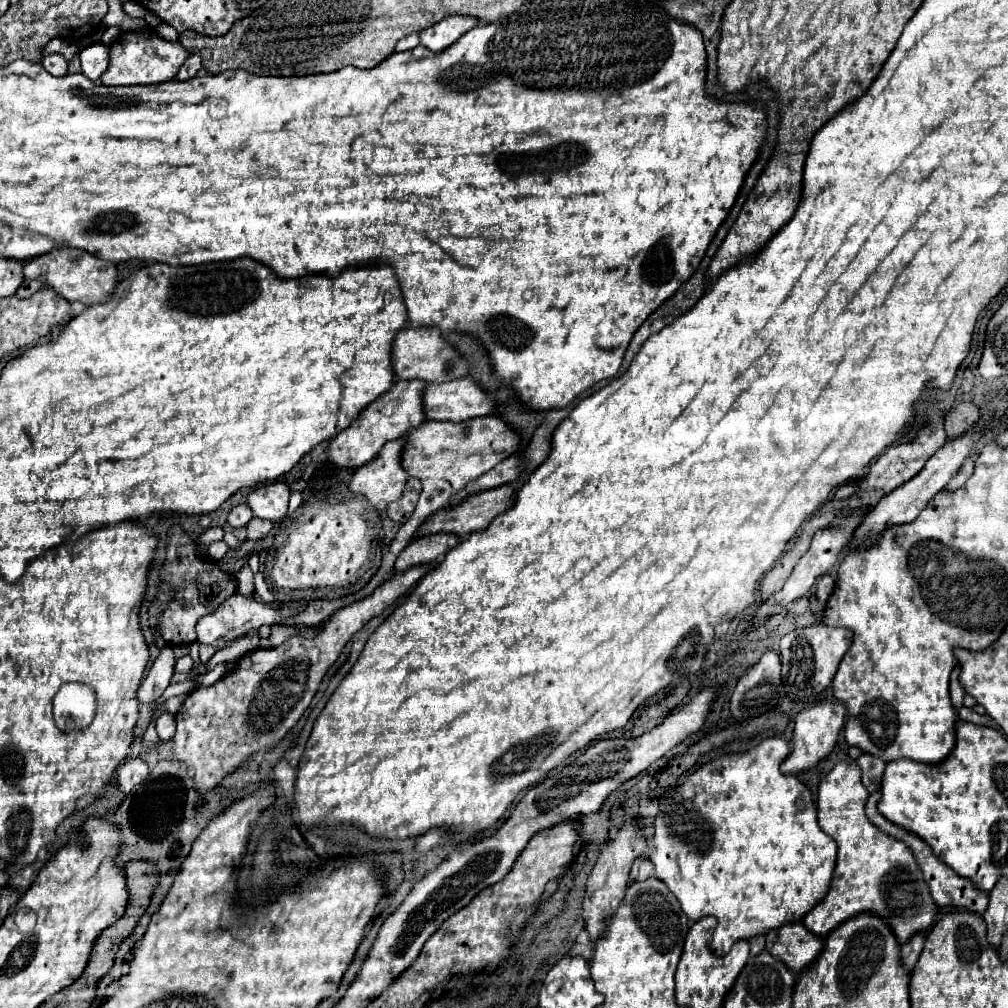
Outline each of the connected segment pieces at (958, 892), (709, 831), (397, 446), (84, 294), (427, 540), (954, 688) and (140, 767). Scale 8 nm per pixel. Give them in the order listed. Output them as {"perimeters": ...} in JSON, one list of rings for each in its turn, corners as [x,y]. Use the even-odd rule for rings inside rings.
{"perimeters":[[[[878,791],[868,797],[866,813],[868,813],[870,821],[872,821],[876,827],[884,829],[888,835],[892,835],[892,837],[904,841],[904,843],[912,849],[912,853],[914,853],[914,857],[916,857],[916,861],[918,861],[918,865],[920,865],[920,869],[922,869],[922,873],[924,873],[924,879],[926,879],[926,883],[928,883],[928,887],[930,887],[930,891],[932,891],[934,901],[936,901],[938,905],[942,905],[942,907],[958,907],[958,909],[966,909],[966,911],[972,911],[972,913],[980,913],[980,915],[982,915],[984,909],[988,907],[988,895],[986,895],[986,893],[980,893],[978,889],[974,889],[974,885],[972,885],[970,881],[966,881],[964,877],[960,877],[960,875],[956,875],[952,869],[948,869],[948,865],[944,865],[944,863],[928,849],[928,845],[924,845],[924,841],[922,841],[920,837],[916,837],[914,833],[908,833],[908,831],[904,831],[904,829],[898,829],[896,825],[892,825],[890,821],[886,821],[886,819],[878,813],[878,809],[876,809],[876,807],[878,807],[878,801],[880,801],[880,793],[878,793]]],[[[770,737],[744,755],[720,757],[718,763],[712,761],[700,767],[684,783],[668,789],[660,801],[650,861],[656,867],[656,877],[668,885],[690,919],[708,915],[718,919],[718,933],[712,941],[718,957],[728,953],[740,939],[766,935],[786,923],[800,923],[804,913],[828,893],[836,867],[836,841],[820,829],[808,787],[794,775],[780,773],[780,763],[788,753],[790,745],[786,741]],[[798,799],[804,801],[806,809],[798,809]]],[[[404,439],[388,441],[372,461],[356,469],[350,491],[368,497],[376,509],[384,509],[392,501],[398,501],[410,477],[402,467],[404,443]]],[[[72,247],[54,249],[48,255],[26,261],[24,273],[26,273],[26,281],[42,279],[54,291],[58,291],[64,299],[80,301],[84,305],[94,305],[94,303],[108,301],[108,297],[114,295],[114,289],[118,285],[118,269],[116,269],[114,263],[108,263],[100,257],[92,257],[84,249],[72,249]]],[[[434,533],[432,537],[420,537],[416,541],[412,539],[396,559],[396,571],[406,571],[412,565],[438,561],[446,555],[444,549],[452,549],[454,545],[458,545],[458,537],[452,533]]],[[[956,667],[954,671],[952,671],[952,675],[950,675],[950,697],[952,697],[952,703],[954,703],[954,707],[956,709],[960,709],[962,707],[962,699],[964,699],[964,689],[962,689],[962,685],[960,685],[960,681],[958,681],[958,677],[960,677],[960,669]]],[[[130,759],[116,771],[116,783],[122,793],[130,793],[148,777],[148,765],[142,759]]]]}

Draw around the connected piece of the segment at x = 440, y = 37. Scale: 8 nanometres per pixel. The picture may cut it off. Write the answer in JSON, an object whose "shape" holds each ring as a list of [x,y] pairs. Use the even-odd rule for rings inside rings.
{"shape":[[[464,15],[444,17],[432,29],[420,31],[420,43],[426,49],[430,49],[430,51],[440,53],[440,51],[444,51],[446,47],[450,47],[454,41],[458,41],[466,31],[470,31],[476,25],[478,25],[476,17],[464,17]]]}

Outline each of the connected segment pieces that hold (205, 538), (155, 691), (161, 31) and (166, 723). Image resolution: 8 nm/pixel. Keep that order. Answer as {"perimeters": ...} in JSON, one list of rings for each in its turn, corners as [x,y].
{"perimeters":[[[[210,527],[210,529],[206,529],[206,531],[200,535],[200,541],[202,541],[204,547],[208,547],[210,543],[220,541],[222,537],[224,537],[224,529],[222,529],[222,527]]],[[[164,647],[158,659],[154,661],[150,673],[146,675],[146,679],[140,683],[136,691],[140,703],[154,703],[164,693],[164,689],[170,685],[170,679],[174,675],[174,663],[176,659],[172,655],[172,649]]],[[[164,22],[156,26],[154,31],[167,41],[177,42],[179,38],[179,33],[172,26]]],[[[168,711],[166,713],[160,713],[154,723],[156,723],[156,731],[158,731],[158,735],[160,735],[162,741],[170,741],[174,737],[176,717],[172,713],[168,713]]]]}

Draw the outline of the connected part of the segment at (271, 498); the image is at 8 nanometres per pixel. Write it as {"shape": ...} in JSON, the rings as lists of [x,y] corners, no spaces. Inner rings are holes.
{"shape":[[[274,481],[270,485],[250,491],[246,503],[252,509],[254,517],[280,521],[288,511],[288,499],[290,499],[288,485],[282,481]]]}

